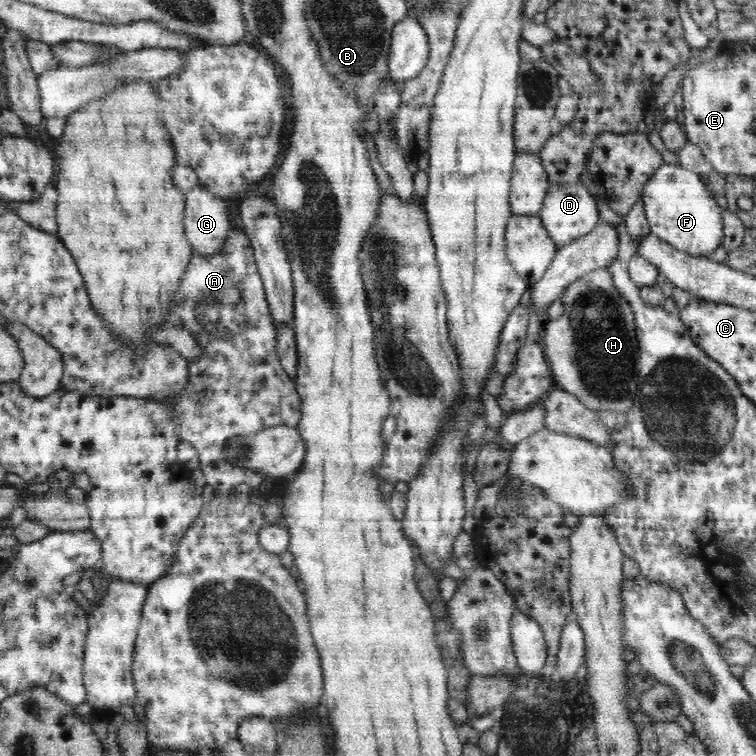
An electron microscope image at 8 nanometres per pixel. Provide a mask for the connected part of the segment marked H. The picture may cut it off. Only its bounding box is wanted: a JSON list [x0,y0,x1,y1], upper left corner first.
[542,268,641,412]

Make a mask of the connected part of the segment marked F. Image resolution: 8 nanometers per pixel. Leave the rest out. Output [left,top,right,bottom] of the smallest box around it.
[641,163,723,257]

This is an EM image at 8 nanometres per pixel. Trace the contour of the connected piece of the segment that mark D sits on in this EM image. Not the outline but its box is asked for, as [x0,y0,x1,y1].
[539,181,598,246]

